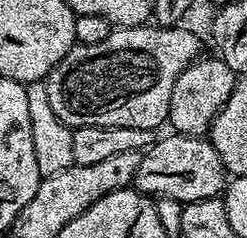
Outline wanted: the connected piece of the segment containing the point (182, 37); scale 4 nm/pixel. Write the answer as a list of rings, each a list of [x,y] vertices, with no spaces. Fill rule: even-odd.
[[[138,26],[135,28],[114,27],[107,34],[107,38],[103,38],[103,42],[94,42],[92,46],[86,44],[74,43],[72,48],[67,50],[67,54],[63,54],[63,58],[45,77],[43,83],[47,90],[47,102],[51,102],[51,110],[55,110],[57,117],[68,124],[70,128],[86,128],[87,126],[131,126],[132,128],[147,128],[157,130],[160,124],[164,125],[169,119],[169,99],[171,98],[171,90],[175,86],[175,78],[179,78],[179,74],[192,64],[194,60],[202,55],[201,43],[202,37],[192,33],[191,30],[182,26],[174,27],[158,27],[158,26]]]

